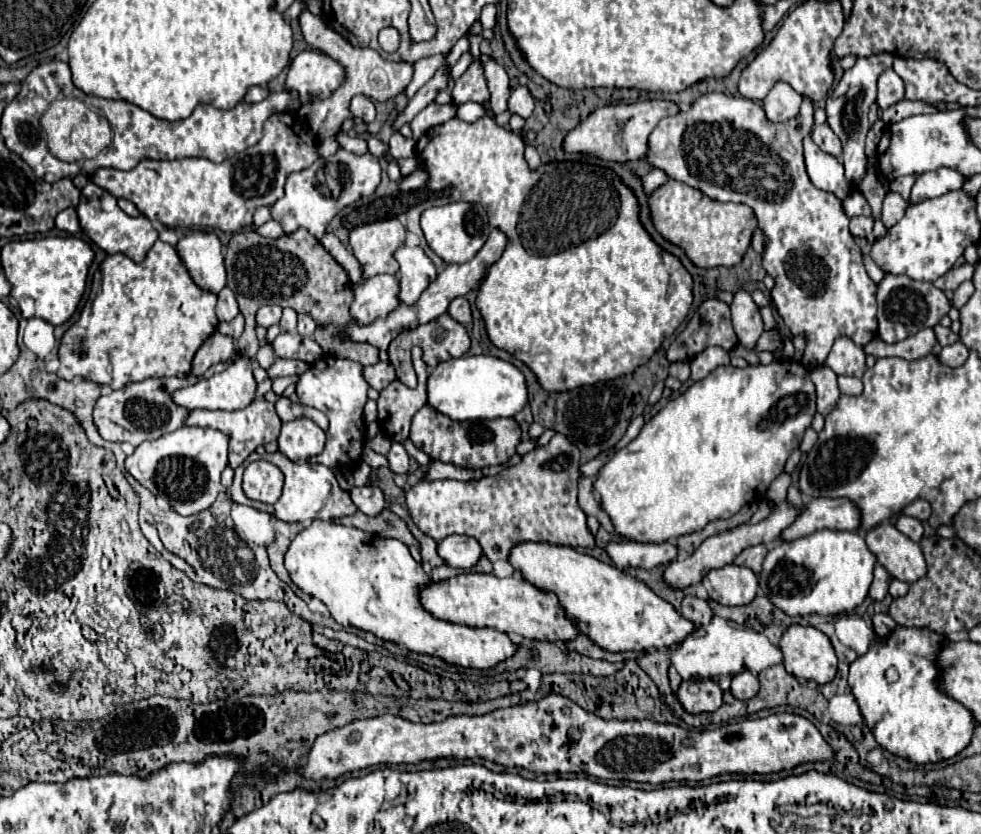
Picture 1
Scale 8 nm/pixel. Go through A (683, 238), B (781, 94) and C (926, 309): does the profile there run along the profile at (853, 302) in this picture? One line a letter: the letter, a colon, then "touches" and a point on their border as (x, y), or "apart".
A: touches (718, 200)
B: touches (780, 121)
C: touches (877, 309)

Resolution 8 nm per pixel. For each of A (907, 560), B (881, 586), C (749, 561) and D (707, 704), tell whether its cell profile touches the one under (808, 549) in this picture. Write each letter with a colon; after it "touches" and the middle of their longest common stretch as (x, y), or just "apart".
A: touches (869, 548)
B: touches (872, 579)
C: touches (762, 562)
D: apart

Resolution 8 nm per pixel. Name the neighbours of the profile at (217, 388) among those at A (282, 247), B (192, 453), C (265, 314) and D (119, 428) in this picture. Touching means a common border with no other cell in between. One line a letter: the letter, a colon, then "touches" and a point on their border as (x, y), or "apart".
A: touches (249, 360)
B: apart
C: apart
D: touches (176, 403)

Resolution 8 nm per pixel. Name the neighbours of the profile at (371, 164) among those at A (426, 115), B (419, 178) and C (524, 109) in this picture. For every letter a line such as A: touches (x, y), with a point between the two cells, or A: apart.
A: apart
B: apart
C: apart

